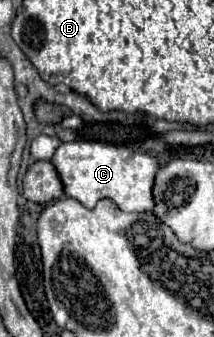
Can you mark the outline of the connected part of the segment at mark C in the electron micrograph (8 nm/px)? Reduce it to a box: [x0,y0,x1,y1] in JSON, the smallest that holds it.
[32,136,160,212]

